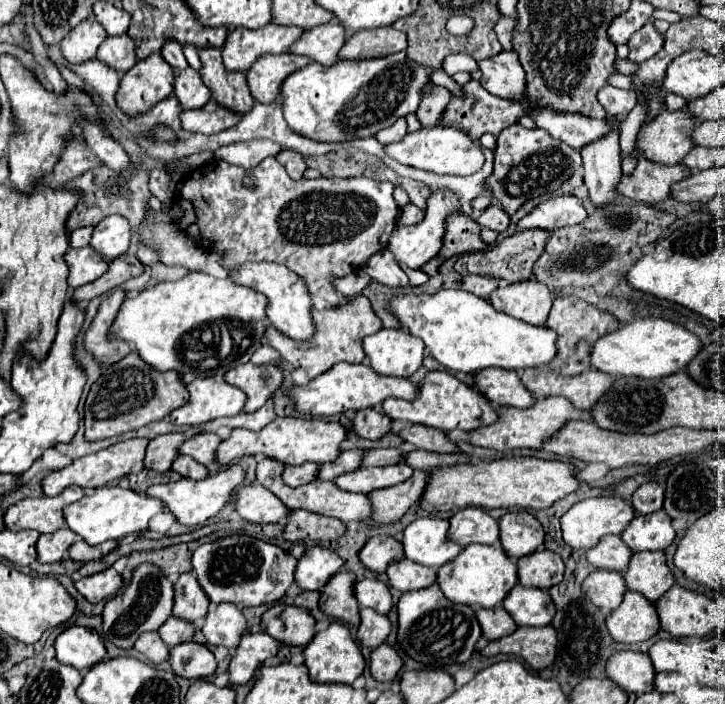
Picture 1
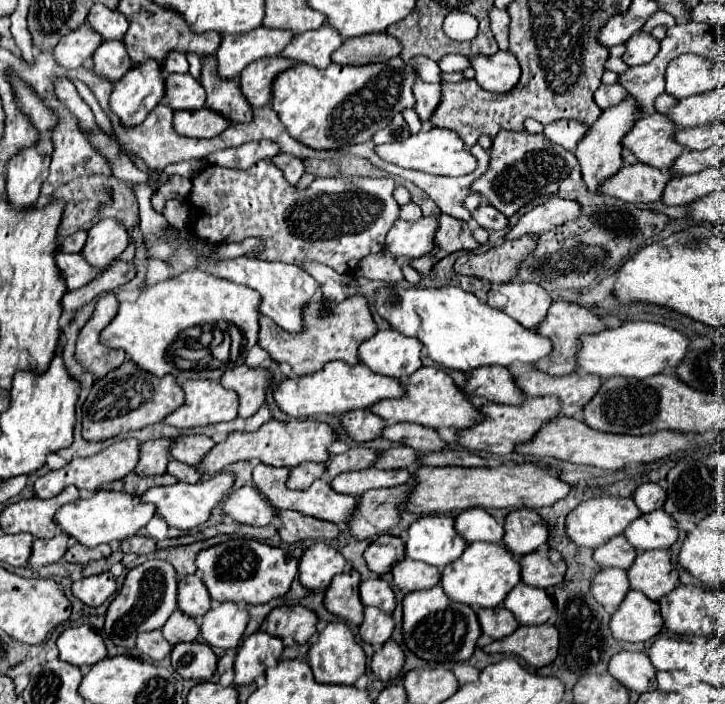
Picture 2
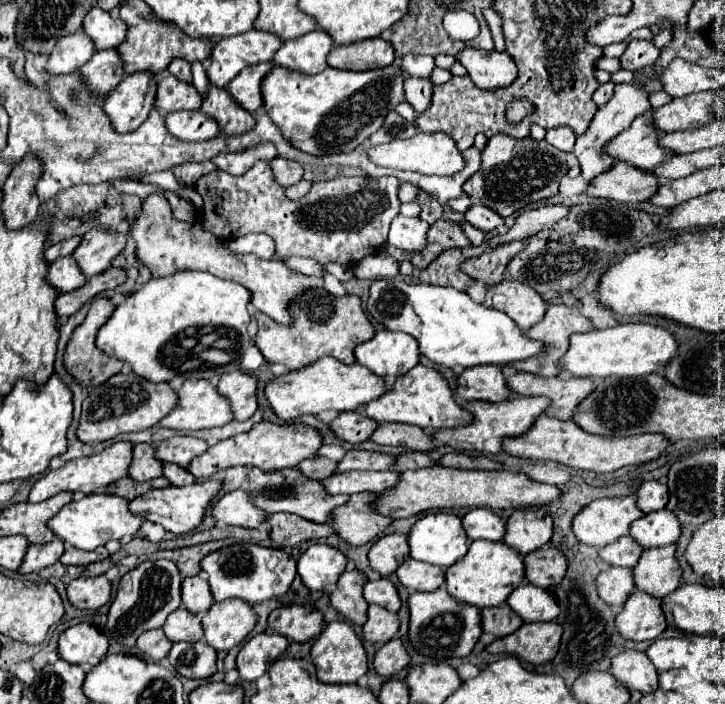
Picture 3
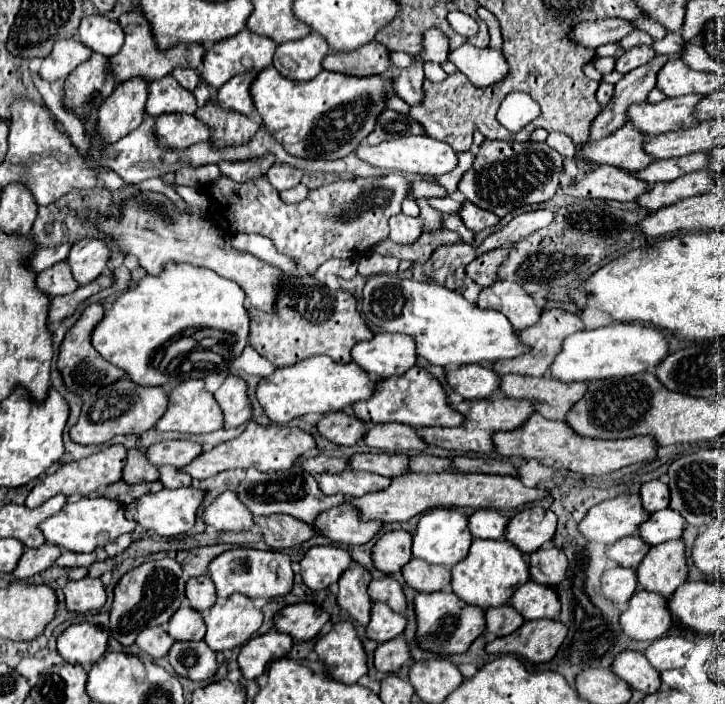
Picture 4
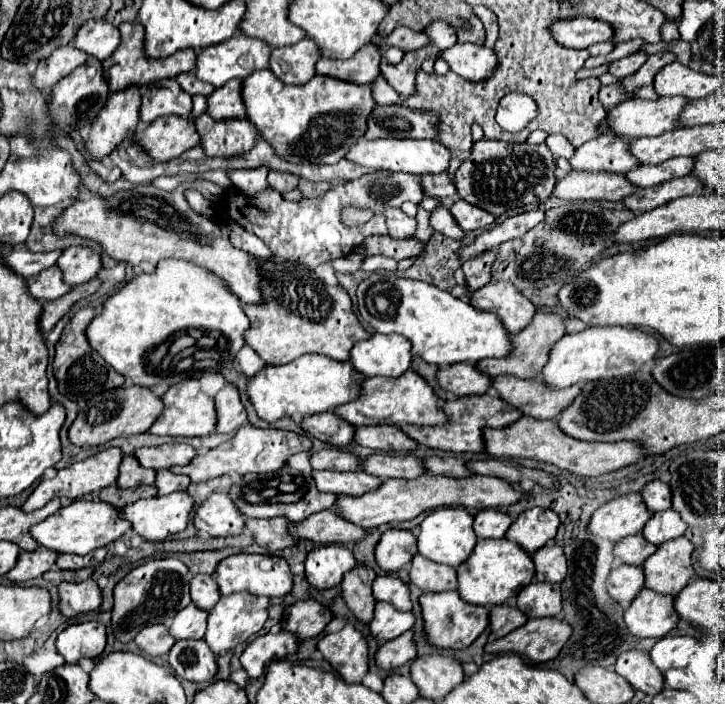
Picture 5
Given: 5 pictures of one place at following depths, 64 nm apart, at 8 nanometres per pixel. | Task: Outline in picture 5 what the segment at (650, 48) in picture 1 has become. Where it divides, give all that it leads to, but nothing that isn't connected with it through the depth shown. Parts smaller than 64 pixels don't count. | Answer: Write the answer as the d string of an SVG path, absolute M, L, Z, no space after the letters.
M634 52L634 54L626 56L626 58L620 58L620 60L610 62L608 72L614 74L618 80L622 80L624 76L634 74L646 60L648 60L648 54L646 54L646 52Z

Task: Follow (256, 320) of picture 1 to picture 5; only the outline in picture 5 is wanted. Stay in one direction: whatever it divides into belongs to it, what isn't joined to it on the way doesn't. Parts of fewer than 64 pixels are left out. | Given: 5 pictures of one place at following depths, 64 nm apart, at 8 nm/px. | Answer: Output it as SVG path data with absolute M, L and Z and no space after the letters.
M160 260L152 274L138 274L132 282L120 288L104 302L102 312L90 322L86 336L90 346L122 376L138 386L156 386L164 380L160 372L154 372L148 364L148 354L154 352L172 334L188 328L204 328L222 332L228 342L228 360L232 360L244 342L244 332L250 322L242 310L240 298L232 294L214 274L192 266L184 260Z

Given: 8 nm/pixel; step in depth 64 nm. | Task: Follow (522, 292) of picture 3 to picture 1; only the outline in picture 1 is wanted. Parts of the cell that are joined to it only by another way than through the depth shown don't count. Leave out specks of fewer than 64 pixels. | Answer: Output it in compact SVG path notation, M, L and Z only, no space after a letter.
M526 280L500 286L496 292L490 294L490 302L496 310L504 314L542 326L550 314L554 296L544 284L536 280Z

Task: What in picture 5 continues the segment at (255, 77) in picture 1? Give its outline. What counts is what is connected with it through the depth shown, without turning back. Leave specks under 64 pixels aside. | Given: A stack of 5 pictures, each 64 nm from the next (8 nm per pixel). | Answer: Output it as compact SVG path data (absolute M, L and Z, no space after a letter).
M232 78L232 82L226 82L224 88L216 88L208 98L208 114L214 120L228 120L228 118L244 118L244 98L240 98L240 82L238 78Z

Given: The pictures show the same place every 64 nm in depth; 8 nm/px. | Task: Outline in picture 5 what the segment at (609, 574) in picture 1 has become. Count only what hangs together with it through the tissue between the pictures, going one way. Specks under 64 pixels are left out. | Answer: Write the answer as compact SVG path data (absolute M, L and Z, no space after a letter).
M620 566L610 572L606 580L606 590L608 594L620 602L620 604L630 604L634 596L642 590L644 586L644 574L640 566Z

